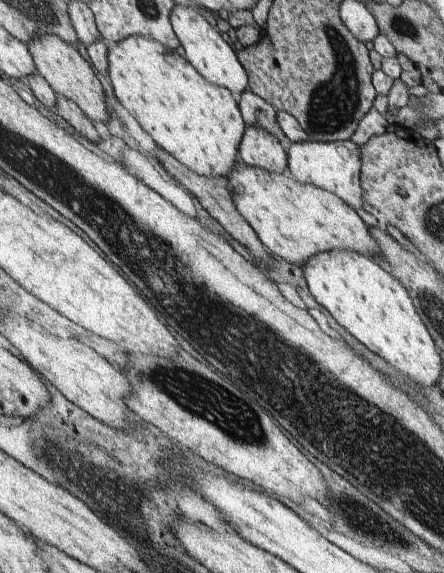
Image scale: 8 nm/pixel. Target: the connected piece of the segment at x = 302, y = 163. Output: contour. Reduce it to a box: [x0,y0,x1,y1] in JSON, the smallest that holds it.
[287,140,363,209]

